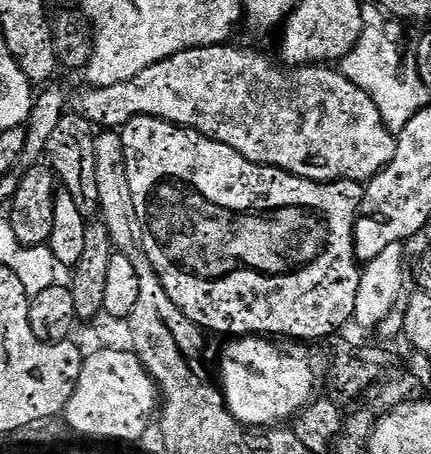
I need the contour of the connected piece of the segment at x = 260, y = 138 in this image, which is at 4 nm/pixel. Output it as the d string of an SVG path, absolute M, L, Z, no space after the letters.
M232 46L195 47L142 69L142 73L138 73L138 77L134 77L130 81L122 81L122 85L89 86L87 88L89 91L78 92L76 99L74 95L75 114L81 115L86 121L90 121L93 128L96 129L123 129L131 119L139 115L164 119L167 123L176 123L179 127L188 127L191 131L201 131L207 139L217 139L219 143L230 145L230 149L242 153L242 157L246 157L252 163L263 163L266 167L277 167L315 183L334 183L338 179L367 181L375 177L386 165L390 165L390 161L396 152L397 136L389 131L382 121L382 113L378 113L378 105L374 105L374 101L370 101L370 97L362 89L358 89L358 85L351 83L345 75L341 75L339 70L328 65L290 67L281 65L279 62L276 62L277 64L271 63L264 55L255 55L252 51L239 51L238 48Z

